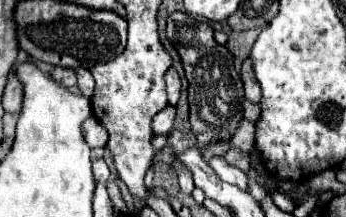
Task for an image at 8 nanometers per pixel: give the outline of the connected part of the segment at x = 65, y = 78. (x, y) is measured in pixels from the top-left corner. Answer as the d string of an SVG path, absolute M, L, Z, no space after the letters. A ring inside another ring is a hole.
M53 67L49 71L49 75L55 77L55 81L59 81L59 85L63 87L73 87L77 83L77 77L75 77L75 71L73 69L65 69L65 67Z

